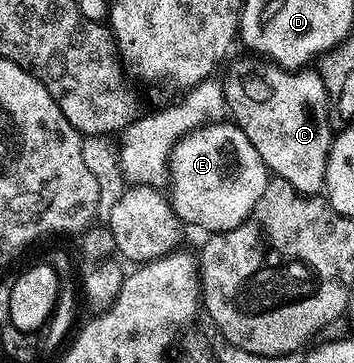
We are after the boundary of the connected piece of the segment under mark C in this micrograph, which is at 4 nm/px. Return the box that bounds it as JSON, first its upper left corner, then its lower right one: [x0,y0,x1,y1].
[222,57,334,195]

